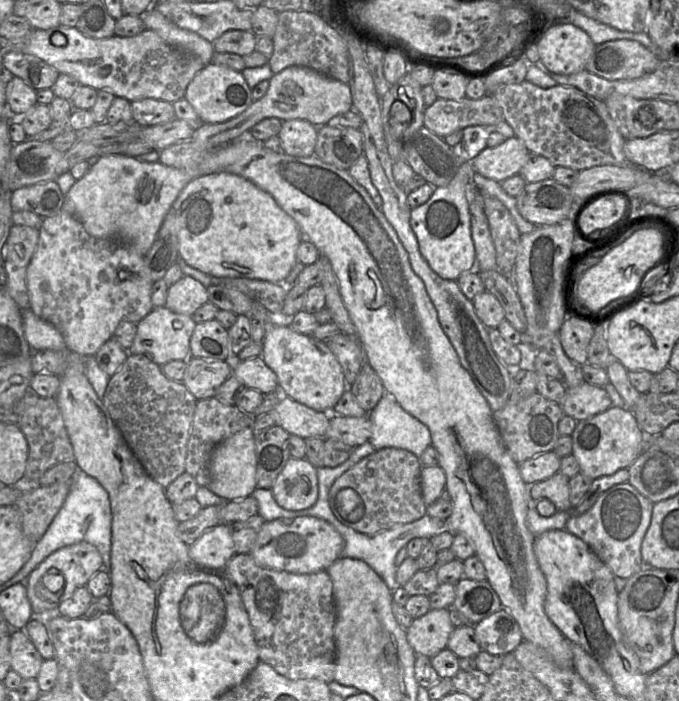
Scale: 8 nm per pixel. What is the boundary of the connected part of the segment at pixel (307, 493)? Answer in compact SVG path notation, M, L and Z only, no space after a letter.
M290 457L277 476L271 491L278 505L286 510L310 508L318 498L316 467L306 458Z

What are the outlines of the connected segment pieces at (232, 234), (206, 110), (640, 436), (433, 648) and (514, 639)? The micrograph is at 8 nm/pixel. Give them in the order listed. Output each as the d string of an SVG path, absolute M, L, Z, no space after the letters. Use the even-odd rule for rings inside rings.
M217 172L191 180L172 208L177 217L178 254L186 264L211 277L285 284L303 235L269 193L239 175Z
M213 62L204 66L188 84L184 99L195 110L204 124L217 124L230 120L245 111L253 102L251 89L240 71Z
M614 406L586 420L578 421L571 438L572 455L579 464L580 473L591 480L614 474L620 469L628 469L645 449L647 439L632 411L627 407Z
M449 608L430 609L423 616L413 619L406 629L406 637L416 654L433 657L447 648L454 628Z
M504 608L479 621L474 630L481 649L493 655L511 653L523 640L517 621Z

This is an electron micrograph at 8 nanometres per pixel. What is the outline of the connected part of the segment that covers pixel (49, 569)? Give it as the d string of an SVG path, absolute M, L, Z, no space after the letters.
M85 541L63 547L41 562L25 581L27 596L35 617L48 617L57 613L58 606L69 599L80 587L103 568L103 559L98 549Z

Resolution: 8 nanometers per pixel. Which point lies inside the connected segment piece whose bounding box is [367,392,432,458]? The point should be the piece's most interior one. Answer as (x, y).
(392, 426)

